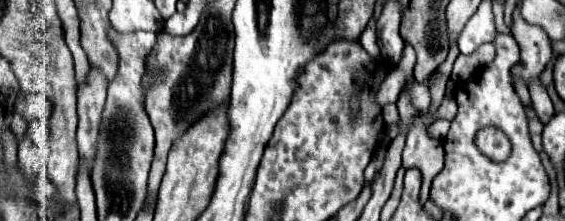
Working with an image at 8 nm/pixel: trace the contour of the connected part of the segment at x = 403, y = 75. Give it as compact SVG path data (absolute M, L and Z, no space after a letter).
M405 40L405 48L403 48L403 56L399 60L399 64L395 66L395 70L385 78L385 82L381 84L381 90L377 94L377 104L385 106L387 102L397 102L399 92L405 88L405 84L409 82L409 78L413 76L413 66L415 66L415 50L413 46Z

